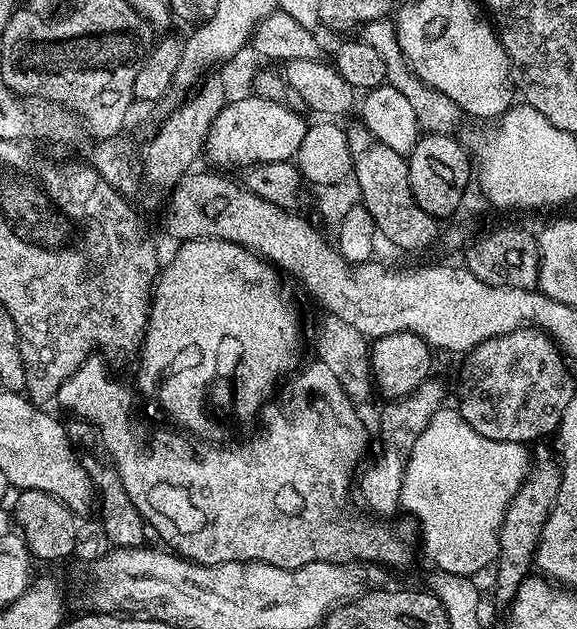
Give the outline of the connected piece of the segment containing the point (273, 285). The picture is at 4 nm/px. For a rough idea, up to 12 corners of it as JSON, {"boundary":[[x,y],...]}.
{"boundary":[[228,240],[161,267],[140,366],[248,346],[248,374],[289,375],[298,314],[279,271]]}

